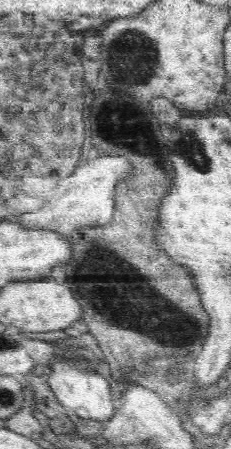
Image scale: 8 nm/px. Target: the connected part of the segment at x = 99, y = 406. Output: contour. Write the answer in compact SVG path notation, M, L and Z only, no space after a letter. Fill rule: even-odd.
M54 359L46 368L46 379L52 392L56 395L58 402L66 410L73 410L79 418L104 421L111 419L114 413L113 402L115 397L111 393L111 387L98 372L90 372L82 369L79 365L67 361L67 359Z

